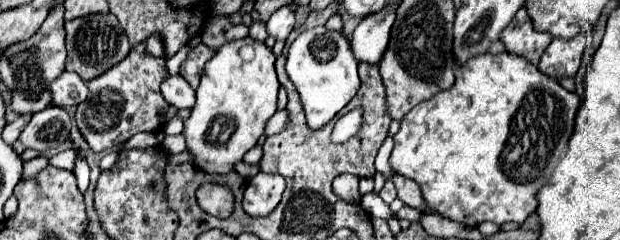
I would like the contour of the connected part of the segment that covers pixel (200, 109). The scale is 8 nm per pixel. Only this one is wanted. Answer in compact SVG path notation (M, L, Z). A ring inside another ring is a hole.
M251 37L237 39L225 43L207 63L201 75L201 83L197 87L197 101L191 107L191 117L185 121L183 135L187 137L187 149L193 157L193 165L207 171L207 173L219 173L225 175L233 171L233 165L243 159L243 155L257 145L259 137L263 135L265 123L275 113L277 105L277 91L279 81L275 75L275 55L273 51ZM243 47L253 47L255 53L251 59L243 57ZM225 115L227 125L231 123L231 135L225 143L215 145L207 141L207 131L215 117Z

